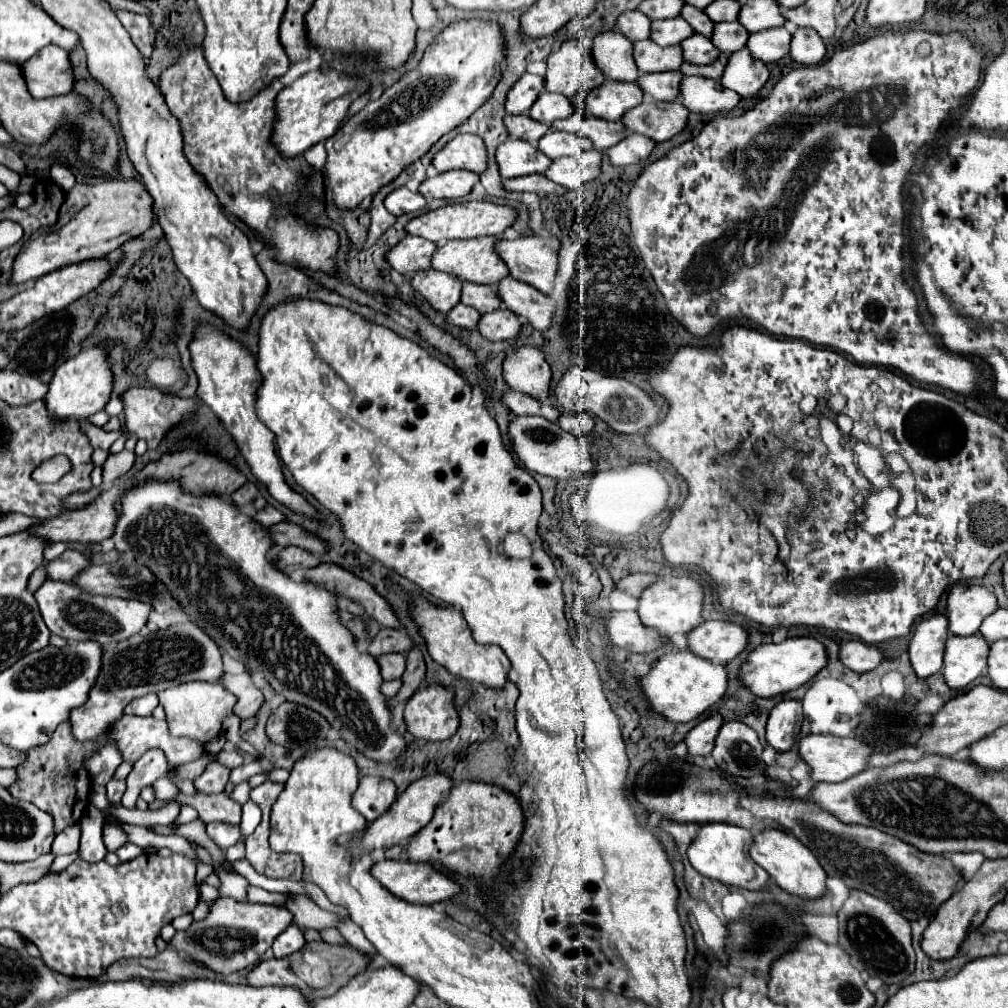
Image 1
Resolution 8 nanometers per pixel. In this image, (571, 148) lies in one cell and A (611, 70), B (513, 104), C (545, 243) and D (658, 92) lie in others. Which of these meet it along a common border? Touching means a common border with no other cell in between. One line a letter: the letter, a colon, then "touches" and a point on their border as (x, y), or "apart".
A: apart
B: apart
C: apart
D: apart

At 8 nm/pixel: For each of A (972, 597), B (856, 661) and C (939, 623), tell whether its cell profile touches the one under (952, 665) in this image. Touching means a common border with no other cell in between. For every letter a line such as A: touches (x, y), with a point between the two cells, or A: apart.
A: touches (963, 636)
B: apart
C: touches (943, 653)

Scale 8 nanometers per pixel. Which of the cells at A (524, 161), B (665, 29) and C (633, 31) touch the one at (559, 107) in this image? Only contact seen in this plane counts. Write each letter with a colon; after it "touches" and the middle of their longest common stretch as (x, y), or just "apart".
A: apart
B: apart
C: apart

